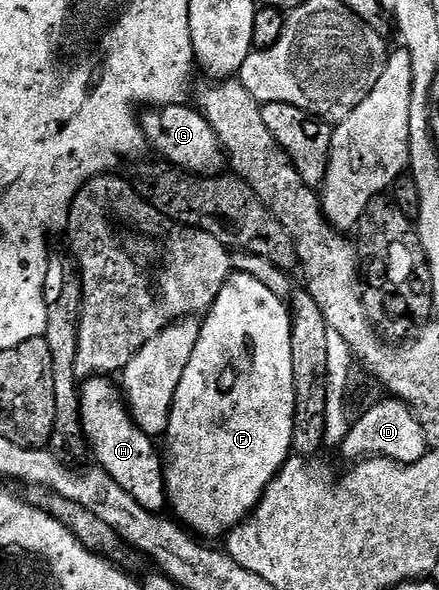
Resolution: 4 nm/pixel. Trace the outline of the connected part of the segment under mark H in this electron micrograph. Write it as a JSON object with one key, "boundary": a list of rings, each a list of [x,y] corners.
{"boundary":[[[104,377],[86,378],[80,386],[79,408],[84,438],[94,453],[98,468],[103,469],[126,494],[153,514],[166,508],[166,485],[163,479],[162,456],[155,453],[156,445],[131,418],[122,398],[117,397],[110,380]]]}

